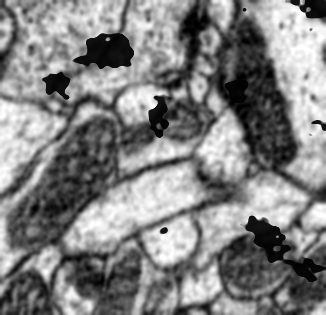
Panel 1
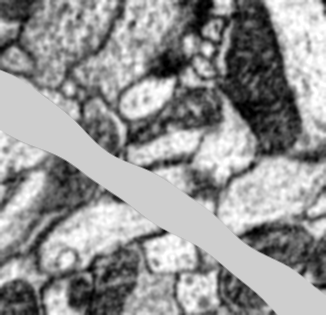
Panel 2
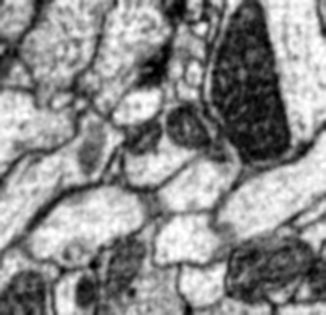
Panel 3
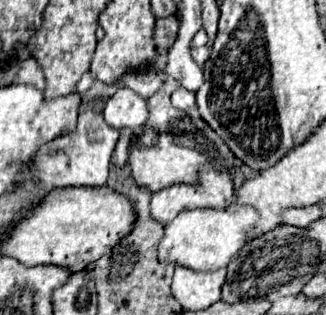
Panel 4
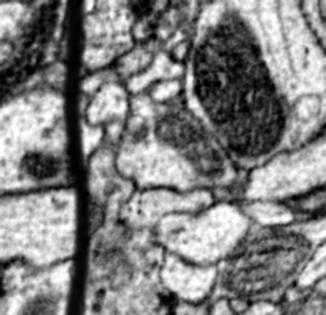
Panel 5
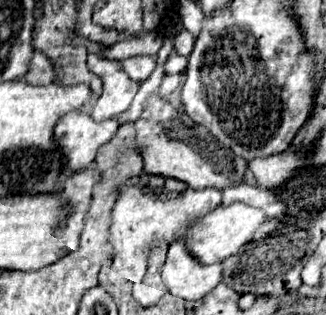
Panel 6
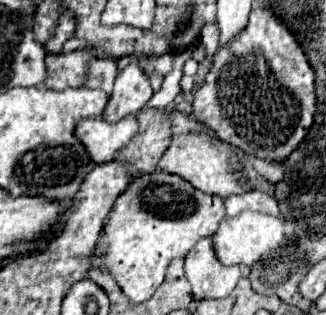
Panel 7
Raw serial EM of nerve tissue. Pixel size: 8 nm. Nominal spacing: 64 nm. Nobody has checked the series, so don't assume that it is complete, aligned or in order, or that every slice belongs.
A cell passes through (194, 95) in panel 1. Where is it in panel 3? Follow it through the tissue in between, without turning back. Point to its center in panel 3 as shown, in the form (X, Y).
(195, 72)

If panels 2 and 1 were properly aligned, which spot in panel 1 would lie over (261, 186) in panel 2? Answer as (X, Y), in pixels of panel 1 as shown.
(253, 197)

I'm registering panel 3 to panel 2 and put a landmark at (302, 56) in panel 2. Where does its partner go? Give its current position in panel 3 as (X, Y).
(295, 65)

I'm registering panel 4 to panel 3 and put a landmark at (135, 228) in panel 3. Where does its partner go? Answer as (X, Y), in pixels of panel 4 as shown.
(135, 231)

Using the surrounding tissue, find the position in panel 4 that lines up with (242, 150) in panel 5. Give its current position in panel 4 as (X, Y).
(251, 152)

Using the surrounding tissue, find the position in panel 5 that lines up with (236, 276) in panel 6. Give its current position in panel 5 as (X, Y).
(234, 279)

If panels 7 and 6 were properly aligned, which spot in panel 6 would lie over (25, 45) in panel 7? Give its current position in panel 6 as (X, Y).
(17, 37)

